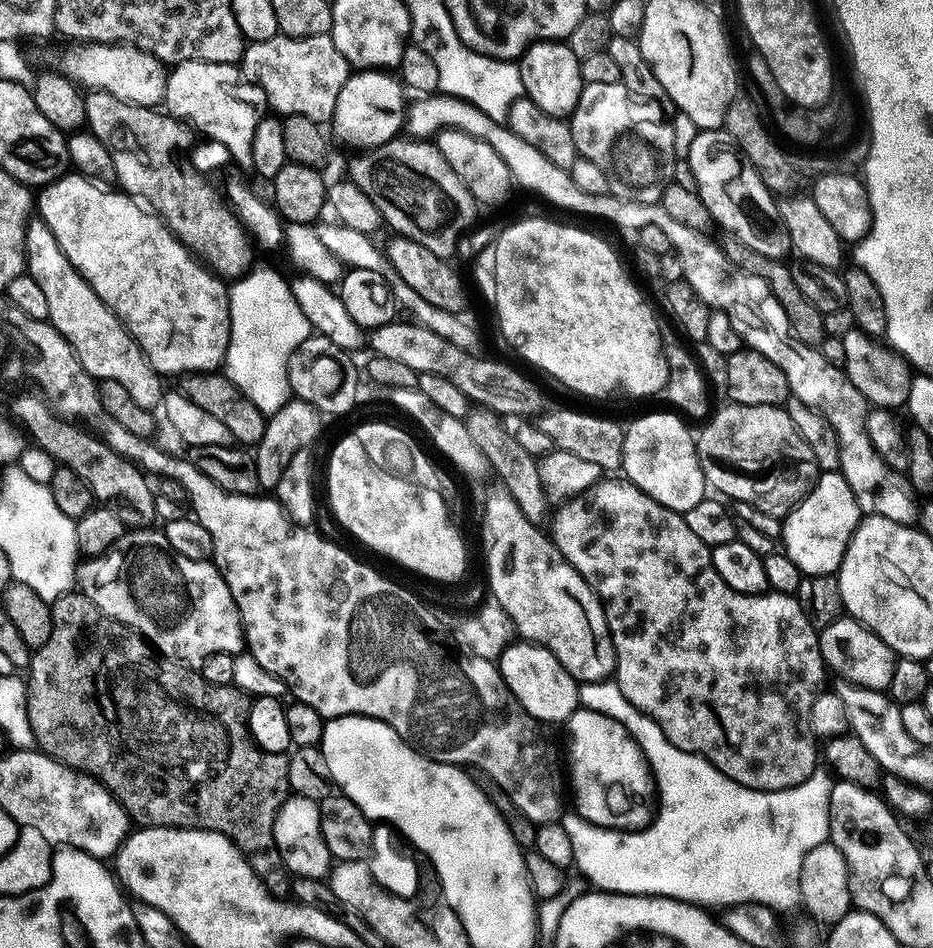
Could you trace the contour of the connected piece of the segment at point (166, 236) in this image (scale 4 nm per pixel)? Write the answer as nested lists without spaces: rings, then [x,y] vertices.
[[[65,174],[53,184],[43,185],[34,204],[39,219],[43,220],[50,234],[58,238],[62,254],[70,258],[94,294],[98,294],[98,298],[102,298],[102,302],[106,302],[109,310],[122,321],[126,331],[138,342],[142,354],[146,354],[150,366],[154,366],[161,377],[215,372],[223,365],[230,342],[228,288],[221,277],[208,271],[189,252],[159,215],[153,214],[123,191],[109,190],[79,174]]]

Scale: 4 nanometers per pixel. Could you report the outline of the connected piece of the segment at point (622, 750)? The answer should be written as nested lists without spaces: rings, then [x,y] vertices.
[[[577,707],[566,721],[566,728],[566,776],[570,781],[571,799],[572,796],[576,799],[574,810],[577,814],[600,828],[645,828],[654,816],[656,782],[652,779],[648,759],[626,726],[614,722],[614,718],[606,718],[606,714]]]

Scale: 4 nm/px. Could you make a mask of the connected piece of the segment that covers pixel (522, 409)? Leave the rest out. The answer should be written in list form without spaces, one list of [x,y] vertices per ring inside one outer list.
[[[397,318],[390,324],[371,329],[366,344],[371,351],[382,358],[395,358],[410,366],[417,374],[438,374],[442,378],[450,378],[458,390],[468,396],[473,405],[489,408],[501,417],[506,414],[522,414],[532,418],[545,411],[544,392],[528,376],[523,376],[516,368],[503,364],[500,360],[486,360],[459,349],[455,339],[435,332],[428,324],[414,324],[407,319]]]

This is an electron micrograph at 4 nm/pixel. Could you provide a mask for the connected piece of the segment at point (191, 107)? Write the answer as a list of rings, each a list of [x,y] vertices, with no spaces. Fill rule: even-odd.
[[[191,60],[175,65],[168,72],[168,81],[166,82],[162,104],[167,115],[191,126],[199,135],[201,132],[201,137],[226,146],[233,165],[236,163],[240,168],[251,169],[250,146],[254,146],[254,130],[257,128],[258,122],[269,111],[268,99],[257,84],[252,84],[246,79],[237,65],[202,62],[201,60]]]

